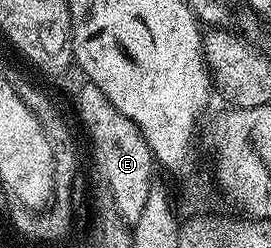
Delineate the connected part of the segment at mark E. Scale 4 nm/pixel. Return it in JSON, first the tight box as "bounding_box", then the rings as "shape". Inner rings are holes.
{"bounding_box":[76,84,156,223],"shape":[[[92,84],[83,85],[81,91],[76,94],[78,101],[78,117],[94,144],[94,161],[102,172],[102,181],[111,191],[114,200],[113,207],[119,215],[128,223],[137,223],[142,219],[144,203],[148,199],[154,177],[154,165],[156,158],[148,147],[144,135],[128,119],[108,103],[104,91],[100,91]]]}

